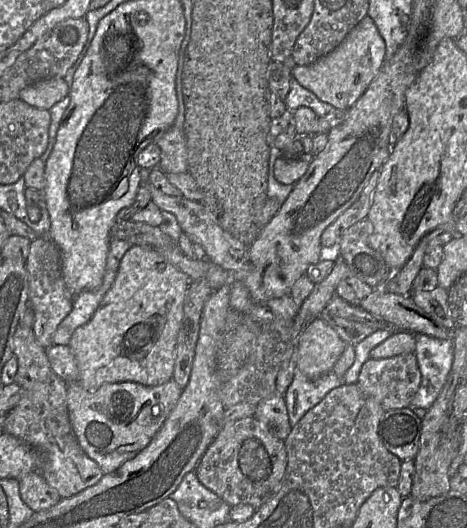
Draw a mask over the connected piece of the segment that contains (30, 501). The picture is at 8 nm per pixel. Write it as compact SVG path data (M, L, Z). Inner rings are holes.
M30 472L19 479L20 495L24 503L34 512L56 505L61 497L50 487L41 473Z

